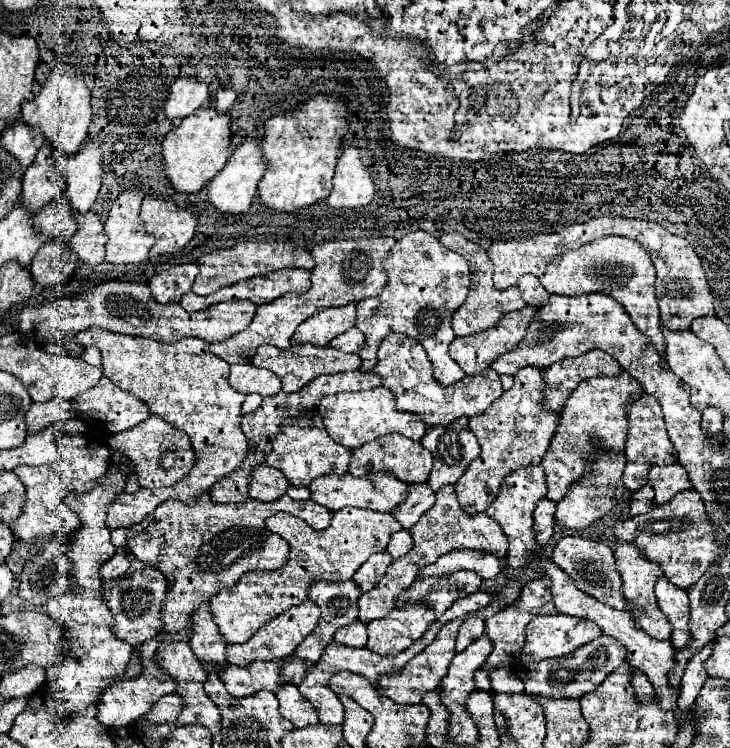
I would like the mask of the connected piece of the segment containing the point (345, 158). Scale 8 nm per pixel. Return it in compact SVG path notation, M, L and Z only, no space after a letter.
M347 147L337 159L333 191L325 203L331 209L361 209L363 195L375 195L375 187L369 171L361 163L359 151Z

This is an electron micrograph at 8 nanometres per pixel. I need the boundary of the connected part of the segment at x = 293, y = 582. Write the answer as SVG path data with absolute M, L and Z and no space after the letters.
M347 507L333 513L333 521L327 529L315 531L303 519L291 513L275 513L265 521L269 531L279 533L291 545L289 561L277 571L247 571L239 583L223 593L217 593L211 605L215 625L227 643L245 643L267 621L275 619L293 605L307 599L307 589L315 581L347 581L353 573L373 555L385 551L393 533L403 527L391 513L379 513L371 509Z

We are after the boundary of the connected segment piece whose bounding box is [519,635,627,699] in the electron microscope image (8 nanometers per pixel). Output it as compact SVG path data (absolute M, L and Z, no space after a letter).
M599 637L577 651L573 651L569 657L559 657L559 659L543 659L539 663L527 663L521 665L519 677L525 683L525 691L529 695L543 695L543 697L553 697L553 699L563 699L563 697L581 697L585 693L591 693L597 689L597 685L613 673L619 665L625 663L627 649L613 637Z

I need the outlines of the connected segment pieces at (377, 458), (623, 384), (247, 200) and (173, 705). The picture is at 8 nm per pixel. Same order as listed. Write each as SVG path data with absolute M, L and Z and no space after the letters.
M403 435L381 437L379 441L371 441L367 445L361 445L359 449L353 449L353 459L351 459L349 471L355 477L367 477L367 475L385 471L409 485L427 483L431 473L431 453L427 449L423 449L421 443L415 443Z
M621 369L615 377L591 377L577 385L577 389L569 395L563 405L559 425L555 429L555 437L541 459L541 467L545 471L547 481L547 497L551 501L561 501L567 489L591 469L597 447L599 451L615 451L621 453L627 441L627 421L629 421L629 407L645 395L643 385L631 377L625 369Z
M245 141L239 145L239 149L235 149L235 153L229 157L227 165L207 183L207 199L209 203L223 215L241 215L251 207L255 189L257 189L257 181L263 177L265 173L265 163L261 159L259 147L253 141Z
M167 693L157 703L151 705L149 713L143 715L143 719L157 725L163 725L163 723L169 725L179 717L181 709L183 709L183 699L177 693Z

